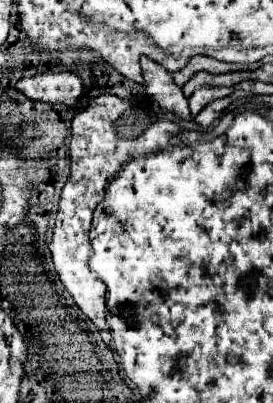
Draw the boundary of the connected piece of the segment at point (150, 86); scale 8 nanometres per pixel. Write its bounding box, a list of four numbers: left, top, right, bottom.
[141,56,189,120]

